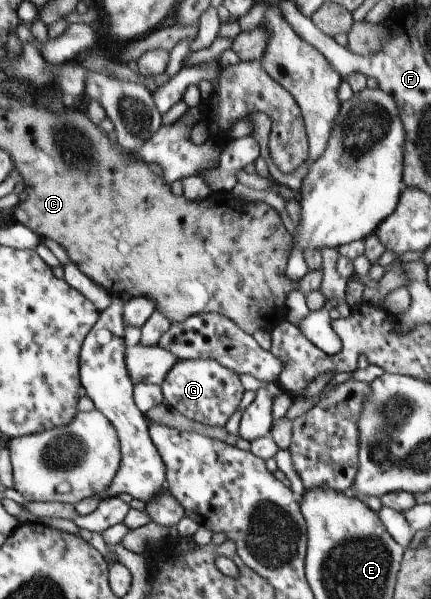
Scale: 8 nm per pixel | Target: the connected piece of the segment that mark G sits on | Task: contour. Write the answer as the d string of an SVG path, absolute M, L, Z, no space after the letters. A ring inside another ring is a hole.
M209 358L177 359L158 387L167 406L179 411L189 420L209 426L223 426L238 408L244 392L239 377L234 372Z

